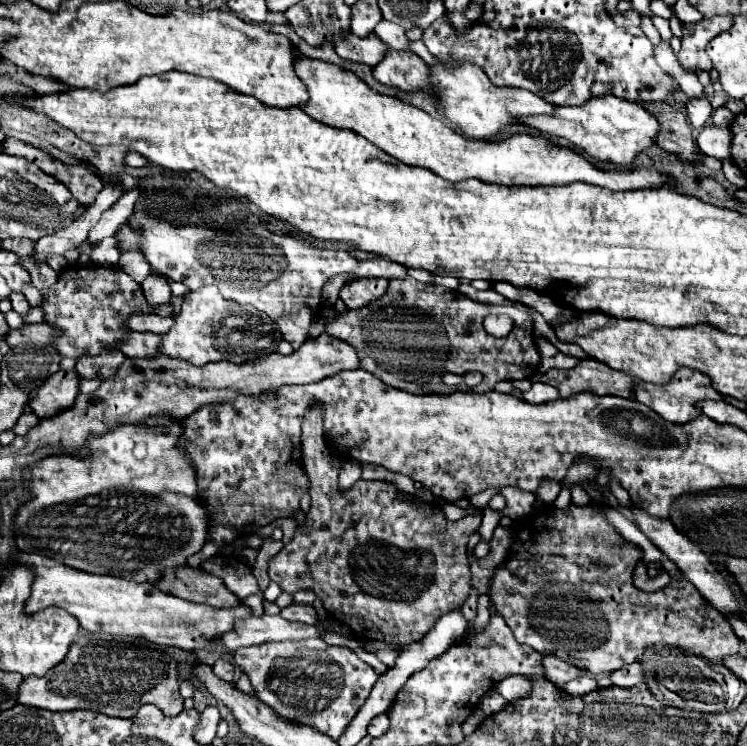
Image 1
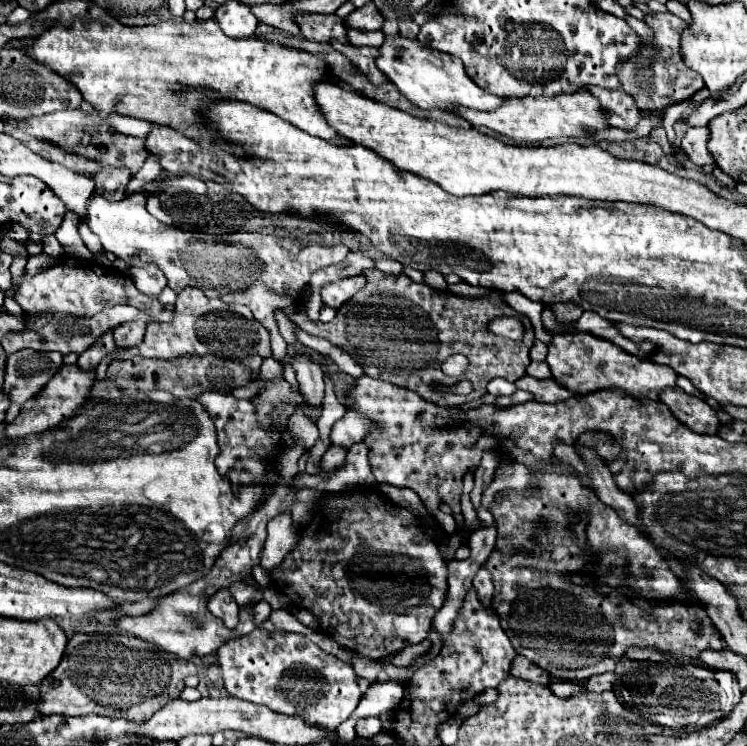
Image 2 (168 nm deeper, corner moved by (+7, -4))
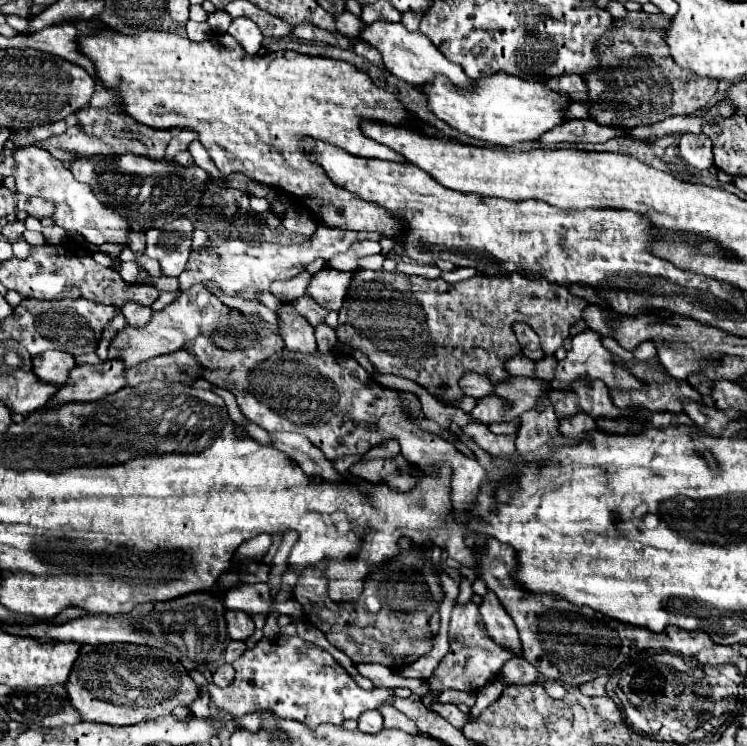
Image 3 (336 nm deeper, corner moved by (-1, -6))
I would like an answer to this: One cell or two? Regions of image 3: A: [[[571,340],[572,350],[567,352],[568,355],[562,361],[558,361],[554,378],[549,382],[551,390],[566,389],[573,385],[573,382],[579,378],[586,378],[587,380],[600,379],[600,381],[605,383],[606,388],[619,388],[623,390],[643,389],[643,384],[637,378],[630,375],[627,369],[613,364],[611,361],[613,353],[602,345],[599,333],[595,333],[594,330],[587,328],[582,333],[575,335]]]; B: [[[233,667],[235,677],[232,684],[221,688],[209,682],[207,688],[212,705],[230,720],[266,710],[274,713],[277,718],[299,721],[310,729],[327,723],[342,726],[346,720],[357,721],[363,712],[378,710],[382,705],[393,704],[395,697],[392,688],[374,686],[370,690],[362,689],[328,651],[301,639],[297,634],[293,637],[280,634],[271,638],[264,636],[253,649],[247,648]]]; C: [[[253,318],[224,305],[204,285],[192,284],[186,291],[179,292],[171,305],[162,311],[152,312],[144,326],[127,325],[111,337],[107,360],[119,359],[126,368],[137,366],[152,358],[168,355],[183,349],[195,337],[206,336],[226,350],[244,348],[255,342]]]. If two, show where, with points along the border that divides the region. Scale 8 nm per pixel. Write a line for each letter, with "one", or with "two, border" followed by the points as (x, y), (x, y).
A: one
B: one
C: one

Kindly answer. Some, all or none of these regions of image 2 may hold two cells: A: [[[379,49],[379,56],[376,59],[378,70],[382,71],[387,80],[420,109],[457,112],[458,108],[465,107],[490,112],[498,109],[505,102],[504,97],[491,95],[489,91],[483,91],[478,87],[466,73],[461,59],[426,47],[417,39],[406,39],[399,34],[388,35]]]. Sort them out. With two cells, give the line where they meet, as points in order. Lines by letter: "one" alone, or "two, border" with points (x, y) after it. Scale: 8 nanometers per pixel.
A: one

